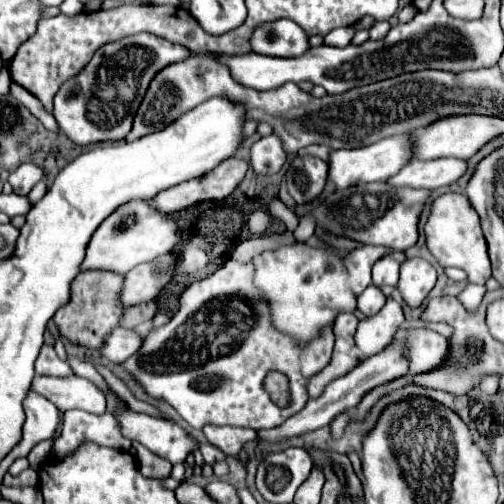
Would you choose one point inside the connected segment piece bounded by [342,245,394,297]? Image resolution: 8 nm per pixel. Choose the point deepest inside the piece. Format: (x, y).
(358, 262)

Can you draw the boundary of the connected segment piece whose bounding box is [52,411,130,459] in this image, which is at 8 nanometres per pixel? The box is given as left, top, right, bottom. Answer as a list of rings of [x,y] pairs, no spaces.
[[[66,411],[62,435],[54,443],[52,459],[72,453],[82,441],[94,441],[98,445],[116,447],[122,451],[130,449],[130,441],[120,435],[120,427],[110,413],[90,415],[86,411]]]

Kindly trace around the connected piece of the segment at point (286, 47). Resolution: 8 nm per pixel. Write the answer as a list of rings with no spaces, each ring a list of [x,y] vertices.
[[[278,19],[274,23],[260,25],[254,31],[250,45],[254,53],[272,57],[302,55],[302,51],[310,49],[306,31],[302,31],[302,27],[290,19]]]

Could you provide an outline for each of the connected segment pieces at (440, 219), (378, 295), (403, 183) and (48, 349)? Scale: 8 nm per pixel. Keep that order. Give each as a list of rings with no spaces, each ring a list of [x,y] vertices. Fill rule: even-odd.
[[[446,193],[438,197],[432,205],[432,213],[424,229],[428,249],[442,267],[464,269],[468,273],[468,281],[476,285],[484,285],[492,277],[486,239],[480,229],[478,213],[472,209],[470,201],[462,193]]]
[[[370,285],[370,287],[358,297],[358,309],[360,309],[362,315],[366,315],[366,317],[376,315],[376,313],[384,307],[384,303],[386,303],[384,293],[382,293],[378,287],[374,287],[374,285]]]
[[[454,157],[432,159],[432,161],[414,159],[398,175],[388,179],[388,183],[394,187],[438,189],[456,183],[466,173],[466,169],[468,169],[468,161]]]
[[[44,343],[40,357],[36,361],[36,373],[38,375],[72,375],[72,369],[68,367],[68,363],[58,359],[52,345]]]

